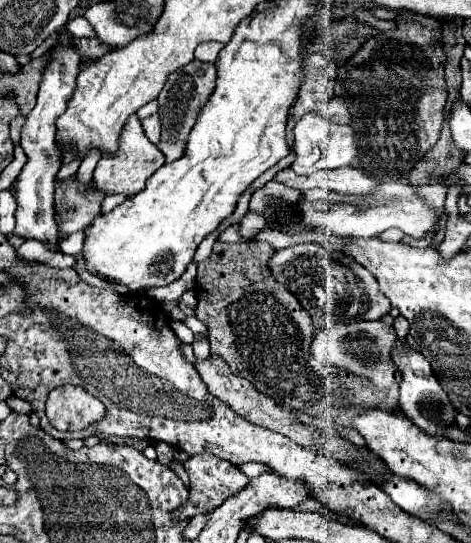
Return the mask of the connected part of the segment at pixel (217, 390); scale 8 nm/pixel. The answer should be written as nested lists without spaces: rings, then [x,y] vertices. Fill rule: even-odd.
[[[211,354],[207,360],[199,360],[199,362],[195,362],[193,366],[195,366],[195,370],[201,374],[201,380],[207,384],[209,392],[211,392],[215,398],[219,398],[221,402],[229,404],[229,406],[231,406],[237,414],[241,414],[243,418],[247,418],[247,420],[253,422],[253,424],[265,426],[265,428],[269,428],[269,430],[273,430],[273,432],[279,432],[279,434],[291,438],[295,444],[299,444],[299,446],[303,446],[303,448],[311,448],[311,446],[313,446],[313,444],[311,444],[311,434],[313,434],[311,428],[303,426],[293,412],[287,412],[287,410],[279,408],[269,396],[257,392],[249,380],[245,380],[245,378],[241,378],[241,376],[235,376],[235,374],[229,370],[229,364],[227,364],[227,362],[223,362],[221,358],[217,358],[217,356]]]

